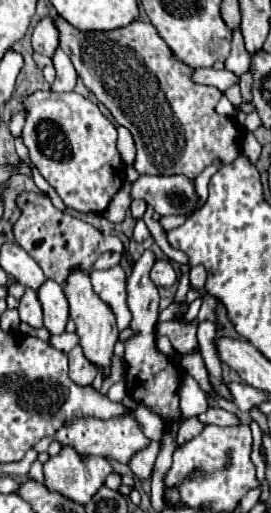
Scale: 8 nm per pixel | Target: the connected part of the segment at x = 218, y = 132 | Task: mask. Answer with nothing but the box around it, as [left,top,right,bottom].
[54,16,242,180]

